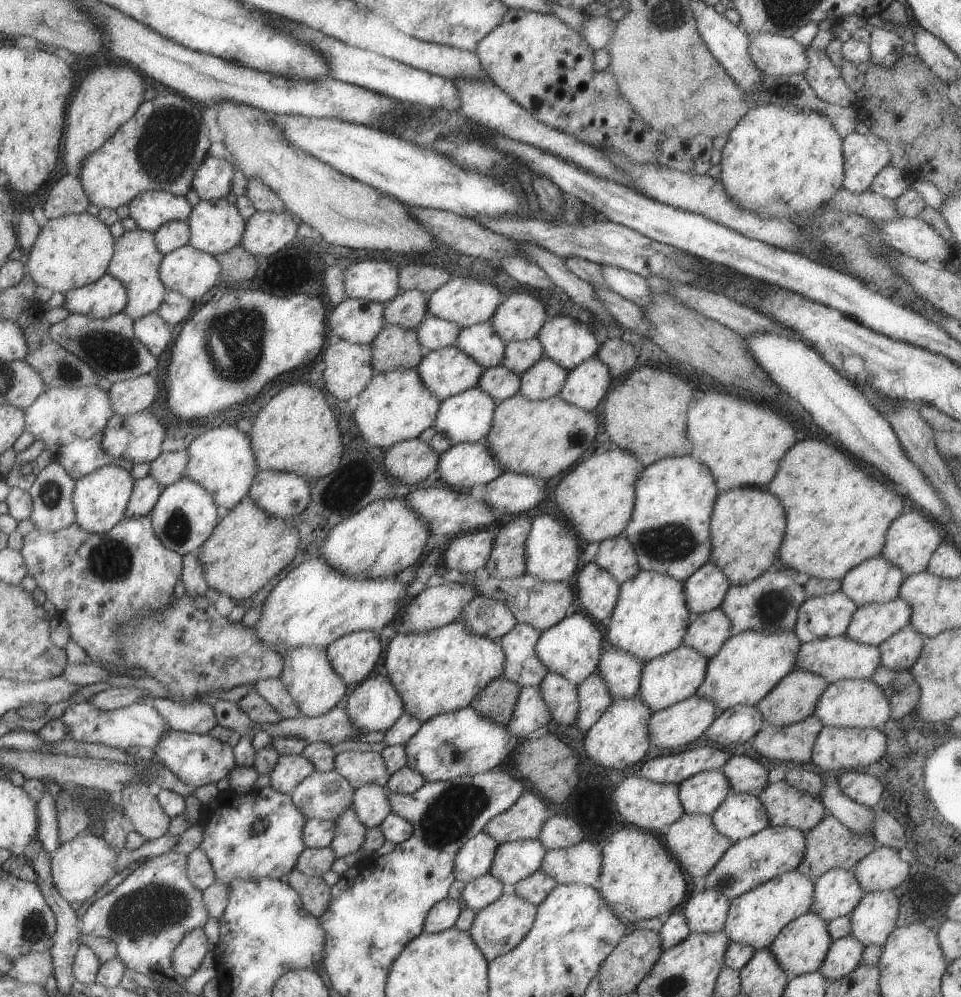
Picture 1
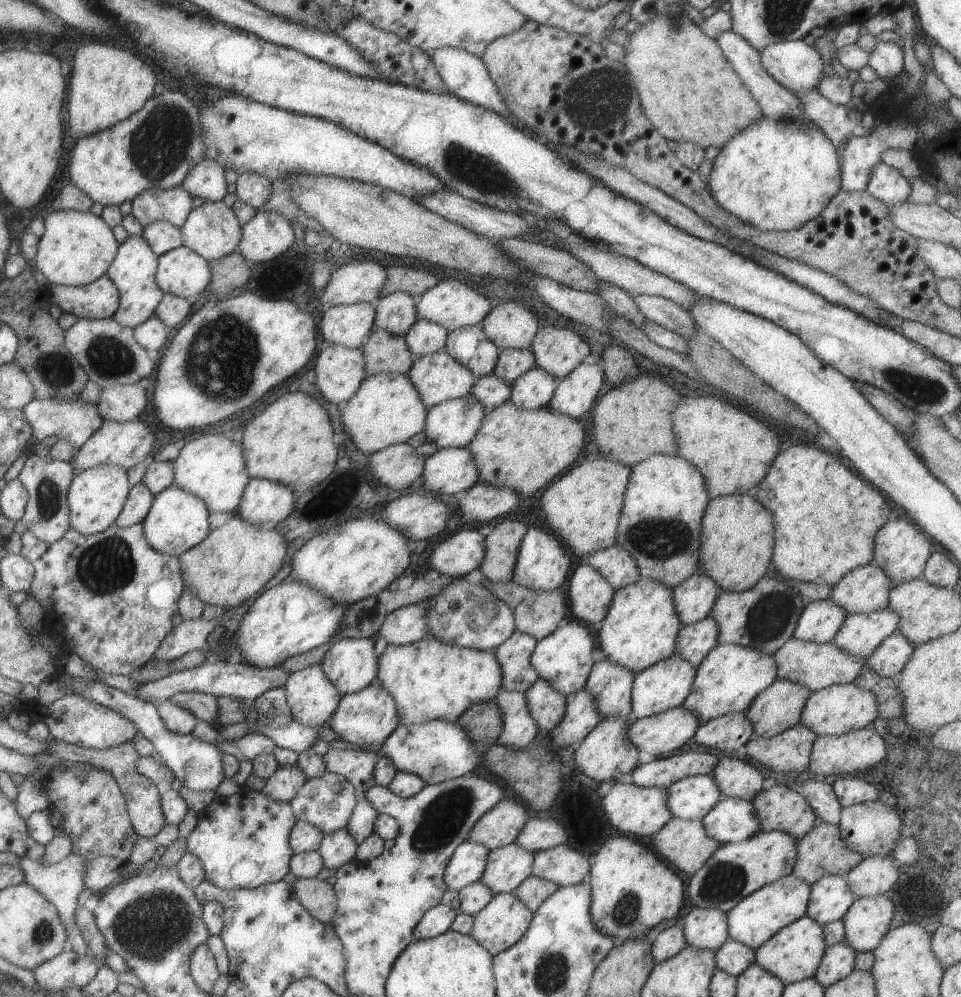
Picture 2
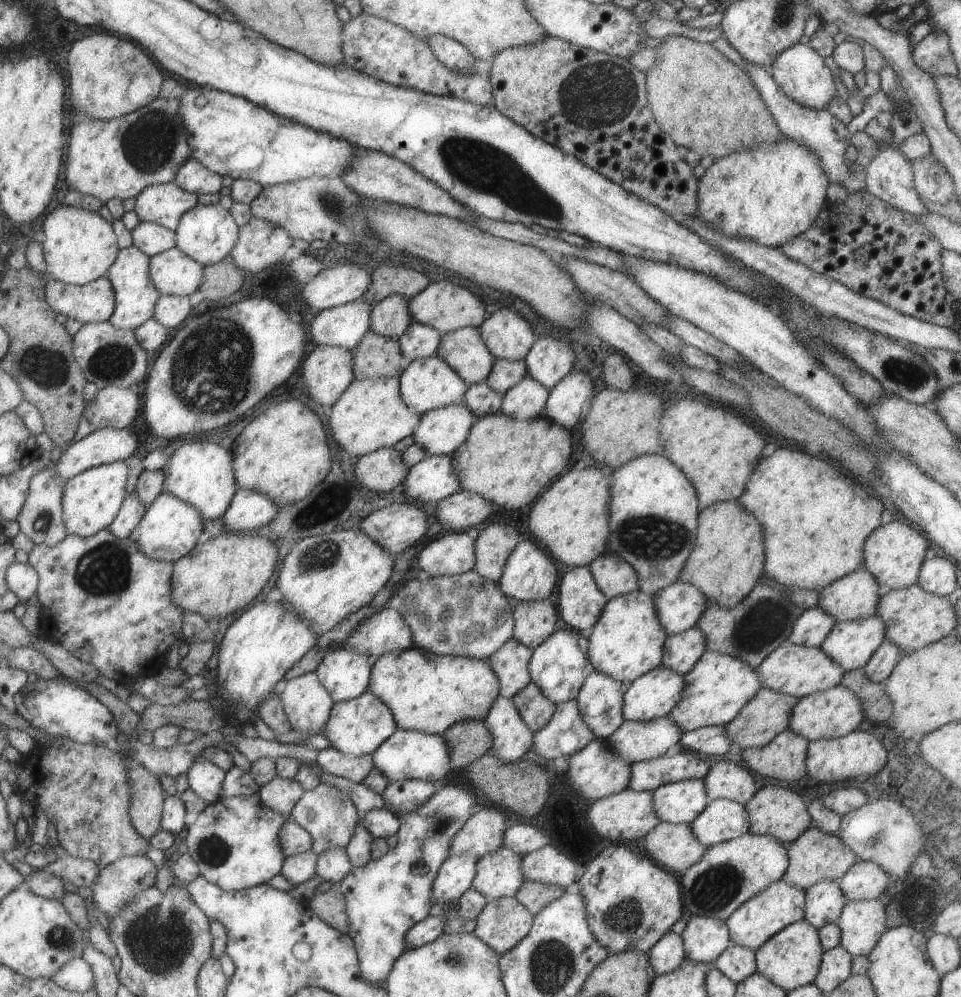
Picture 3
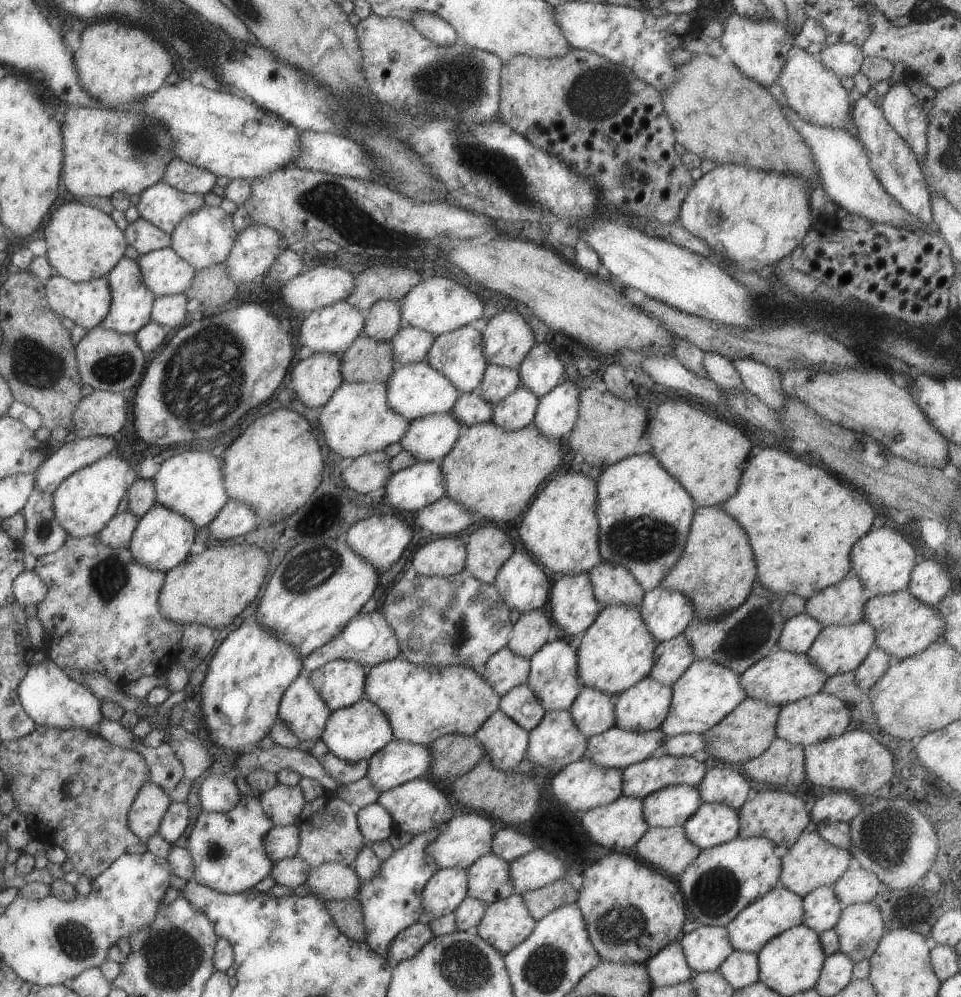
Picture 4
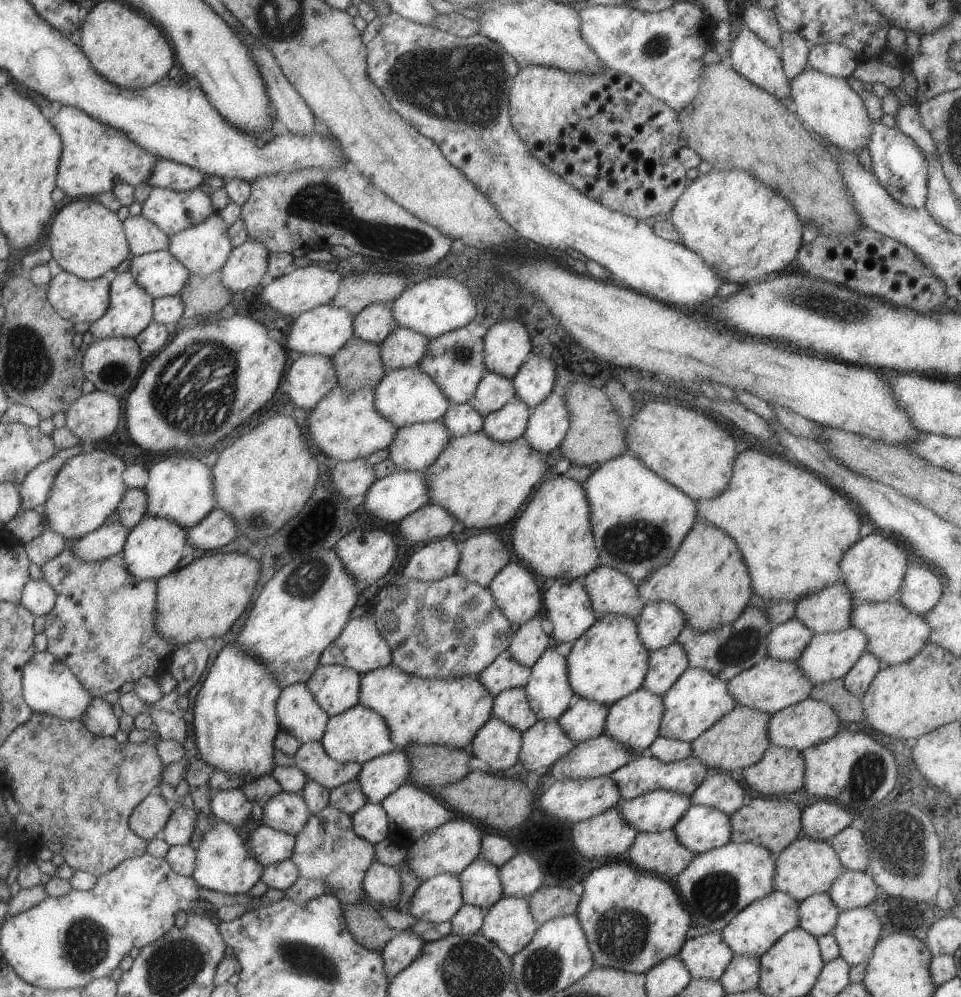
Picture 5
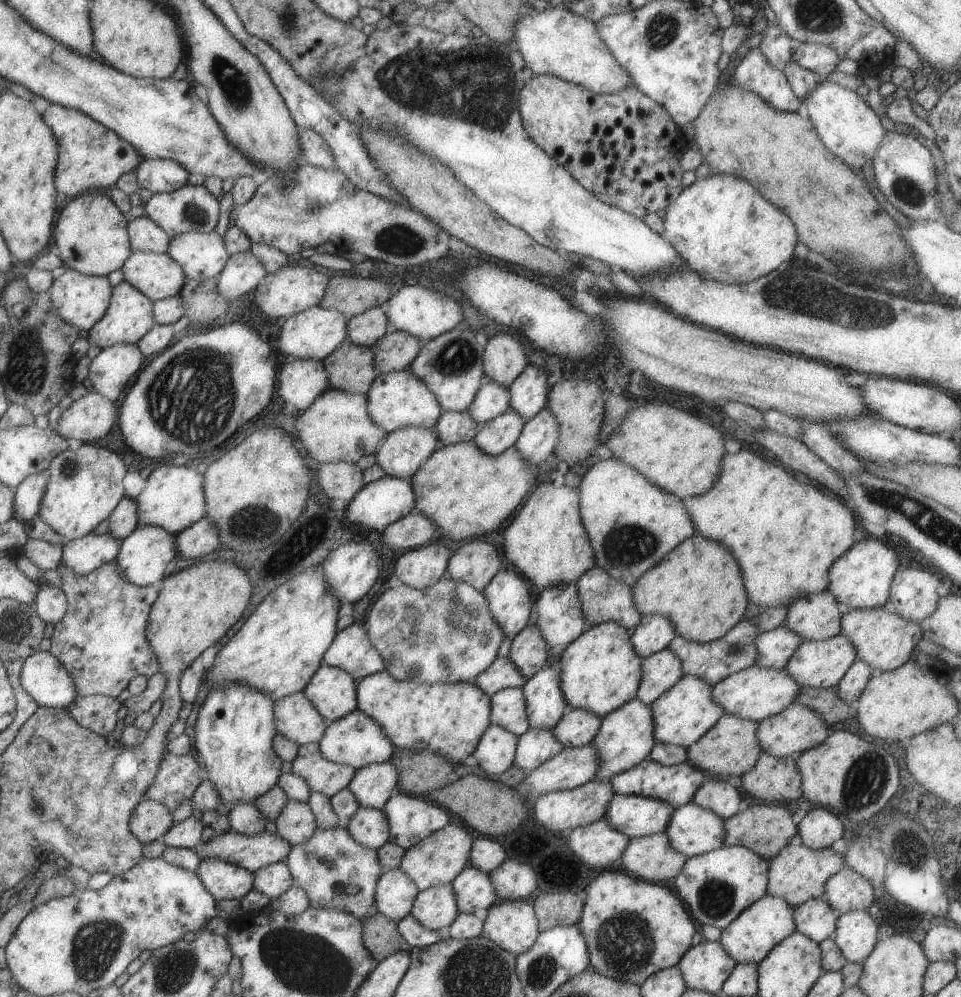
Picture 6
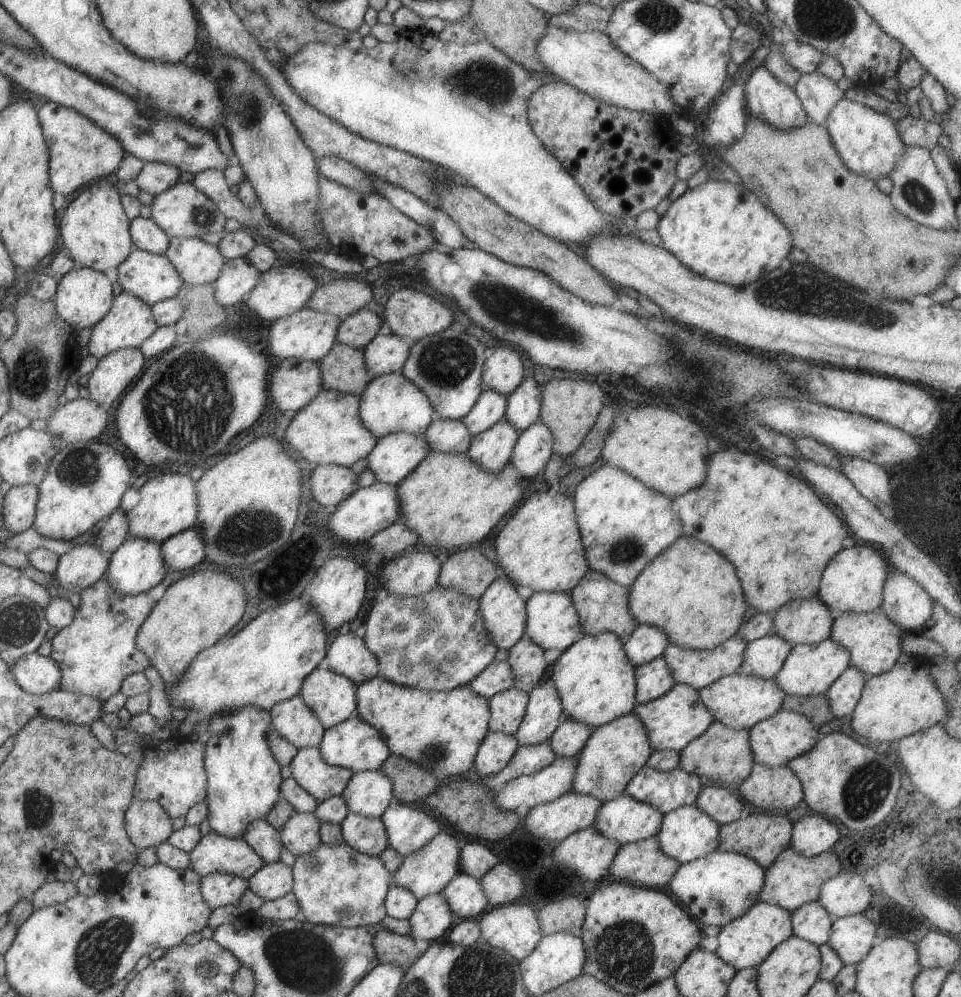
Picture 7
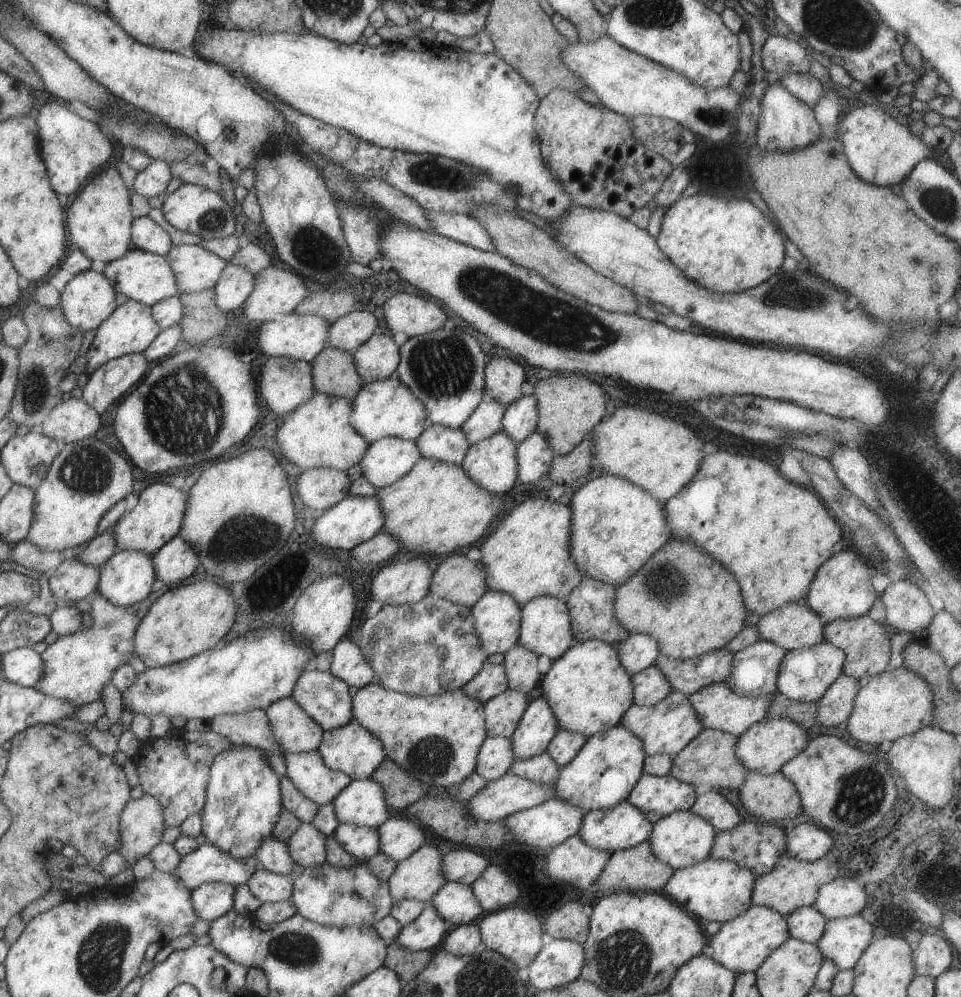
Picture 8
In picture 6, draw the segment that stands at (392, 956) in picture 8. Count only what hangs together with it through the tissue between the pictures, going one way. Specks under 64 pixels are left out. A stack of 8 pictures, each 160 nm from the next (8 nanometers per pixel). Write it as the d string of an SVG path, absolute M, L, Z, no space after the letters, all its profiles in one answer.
M375 912L361 922L361 940L370 956L379 963L383 958L390 956L397 950L410 952L407 942L401 938L396 928L396 923L389 918Z

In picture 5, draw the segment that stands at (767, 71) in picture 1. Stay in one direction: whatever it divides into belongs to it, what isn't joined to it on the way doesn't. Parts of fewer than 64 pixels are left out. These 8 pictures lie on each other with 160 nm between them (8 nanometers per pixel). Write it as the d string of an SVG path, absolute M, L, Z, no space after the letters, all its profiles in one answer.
M806 67L795 78L788 80L792 110L796 118L821 136L823 142L835 145L839 150L853 152L867 147L871 134L871 120L861 98L849 87L845 79L822 74Z

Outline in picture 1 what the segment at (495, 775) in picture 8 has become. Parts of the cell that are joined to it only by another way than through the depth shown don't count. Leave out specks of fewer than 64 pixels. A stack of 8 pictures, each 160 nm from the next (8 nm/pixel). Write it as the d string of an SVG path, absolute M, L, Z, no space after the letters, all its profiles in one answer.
M521 687L517 693L511 718L506 726L514 741L529 732L545 726L550 721L546 703L541 700L537 687Z

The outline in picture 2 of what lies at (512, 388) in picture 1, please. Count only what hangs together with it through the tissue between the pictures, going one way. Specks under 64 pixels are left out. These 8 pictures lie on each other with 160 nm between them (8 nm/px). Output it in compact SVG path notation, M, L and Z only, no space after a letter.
M493 374L474 377L470 390L470 393L484 406L485 410L503 404L508 400L510 392L510 386Z

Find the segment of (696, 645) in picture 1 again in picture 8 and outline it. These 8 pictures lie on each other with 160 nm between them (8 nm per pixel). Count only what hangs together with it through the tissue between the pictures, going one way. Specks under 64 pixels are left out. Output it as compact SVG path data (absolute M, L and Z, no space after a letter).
M653 665L631 675L630 683L633 705L638 707L653 706L672 691L667 679Z

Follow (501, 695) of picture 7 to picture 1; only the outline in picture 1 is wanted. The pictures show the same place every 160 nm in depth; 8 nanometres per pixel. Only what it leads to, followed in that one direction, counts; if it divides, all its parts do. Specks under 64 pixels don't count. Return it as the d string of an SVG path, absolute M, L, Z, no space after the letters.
M549 673L537 686L541 700L544 700L550 720L559 726L573 726L577 716L577 689L573 683L557 673Z

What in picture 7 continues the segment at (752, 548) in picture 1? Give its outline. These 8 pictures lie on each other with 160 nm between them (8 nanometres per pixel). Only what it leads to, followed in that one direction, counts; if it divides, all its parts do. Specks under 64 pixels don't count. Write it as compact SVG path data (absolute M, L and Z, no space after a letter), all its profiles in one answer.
M683 534L668 547L662 548L661 552L641 569L629 589L627 608L637 624L657 627L666 634L669 643L684 649L711 650L725 642L737 634L748 607L733 566L708 544Z

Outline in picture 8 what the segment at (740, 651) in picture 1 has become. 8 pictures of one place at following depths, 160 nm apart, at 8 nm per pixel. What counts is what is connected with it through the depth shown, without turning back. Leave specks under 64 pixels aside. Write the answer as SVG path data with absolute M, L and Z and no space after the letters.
M671 691L663 700L650 707L631 705L621 717L623 725L642 742L646 755L669 755L674 757L698 732L702 724L682 692Z

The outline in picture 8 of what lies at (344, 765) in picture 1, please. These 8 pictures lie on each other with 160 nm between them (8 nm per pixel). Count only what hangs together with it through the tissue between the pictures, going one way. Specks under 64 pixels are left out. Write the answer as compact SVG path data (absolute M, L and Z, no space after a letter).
M318 750L302 753L284 753L285 776L293 786L317 806L330 803L337 793L352 780L341 771L327 768Z

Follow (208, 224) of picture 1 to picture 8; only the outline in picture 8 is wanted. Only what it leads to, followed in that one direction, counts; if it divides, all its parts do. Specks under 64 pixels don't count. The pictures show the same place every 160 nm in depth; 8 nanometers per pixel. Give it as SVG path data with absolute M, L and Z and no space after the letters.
M172 245L166 263L175 277L177 294L212 289L226 262L197 245Z

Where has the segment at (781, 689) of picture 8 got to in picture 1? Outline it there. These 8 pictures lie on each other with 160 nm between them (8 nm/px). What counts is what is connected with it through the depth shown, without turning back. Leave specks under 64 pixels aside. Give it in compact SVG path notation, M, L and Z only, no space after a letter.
M897 596L886 603L857 607L850 616L844 635L852 641L877 647L909 622L909 605Z

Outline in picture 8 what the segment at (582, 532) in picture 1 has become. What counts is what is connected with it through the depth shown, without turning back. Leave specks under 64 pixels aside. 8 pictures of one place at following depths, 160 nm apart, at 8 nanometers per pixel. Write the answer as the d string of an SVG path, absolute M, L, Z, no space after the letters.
M529 498L509 510L479 546L482 554L478 560L484 573L484 583L491 591L505 593L521 607L532 598L545 595L565 600L574 586L579 584L582 576L570 559L569 539L571 511L568 505L556 501L549 502L545 498Z

